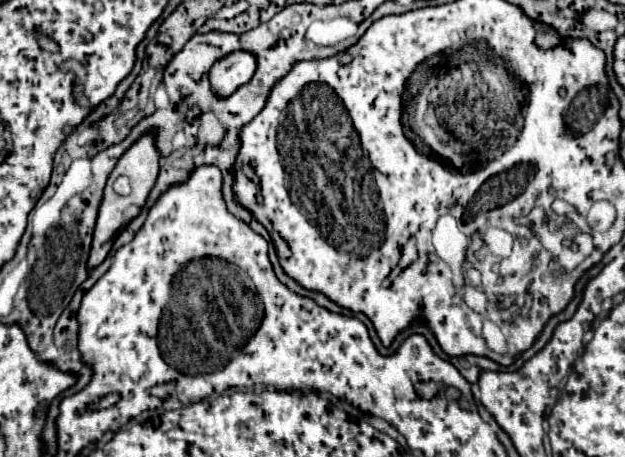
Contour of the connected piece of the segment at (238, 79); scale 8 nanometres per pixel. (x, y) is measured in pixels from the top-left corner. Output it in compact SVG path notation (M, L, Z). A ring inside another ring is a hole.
M236 51L220 59L210 71L210 85L216 97L228 97L246 85L256 71L256 57L248 51Z

